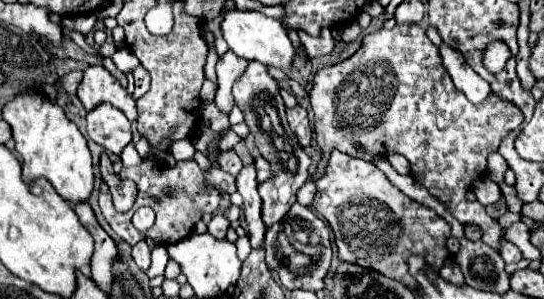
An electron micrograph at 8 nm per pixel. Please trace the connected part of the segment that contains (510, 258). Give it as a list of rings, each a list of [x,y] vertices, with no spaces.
[[[503,238],[503,242],[501,242],[501,258],[505,260],[505,264],[511,264],[511,262],[519,262],[523,256],[521,256],[521,250],[517,246],[513,246],[511,242],[507,242]]]

